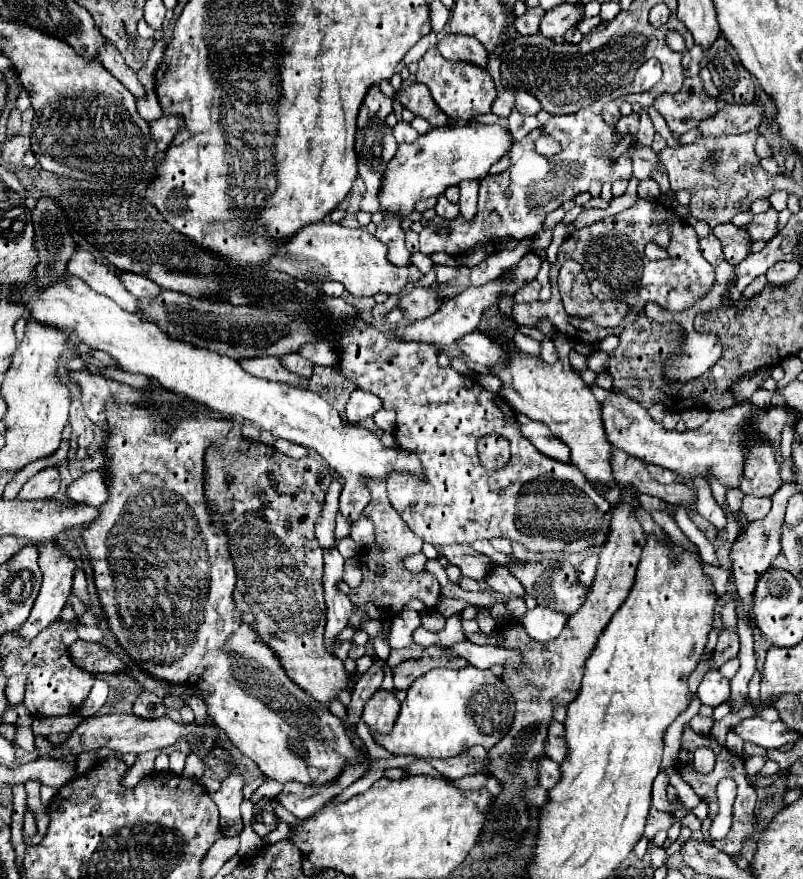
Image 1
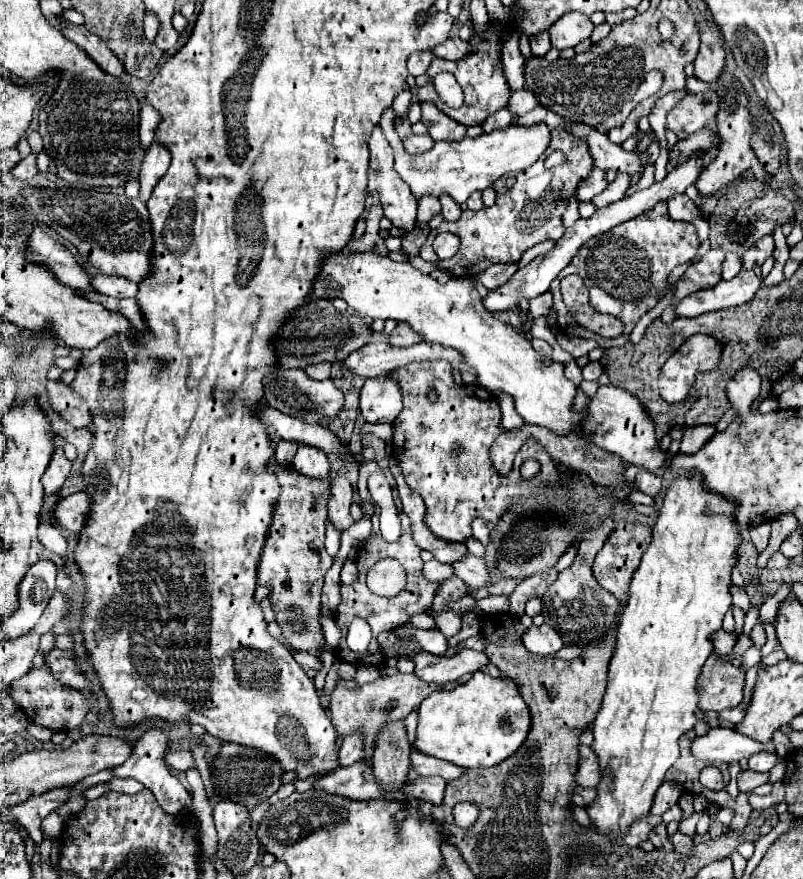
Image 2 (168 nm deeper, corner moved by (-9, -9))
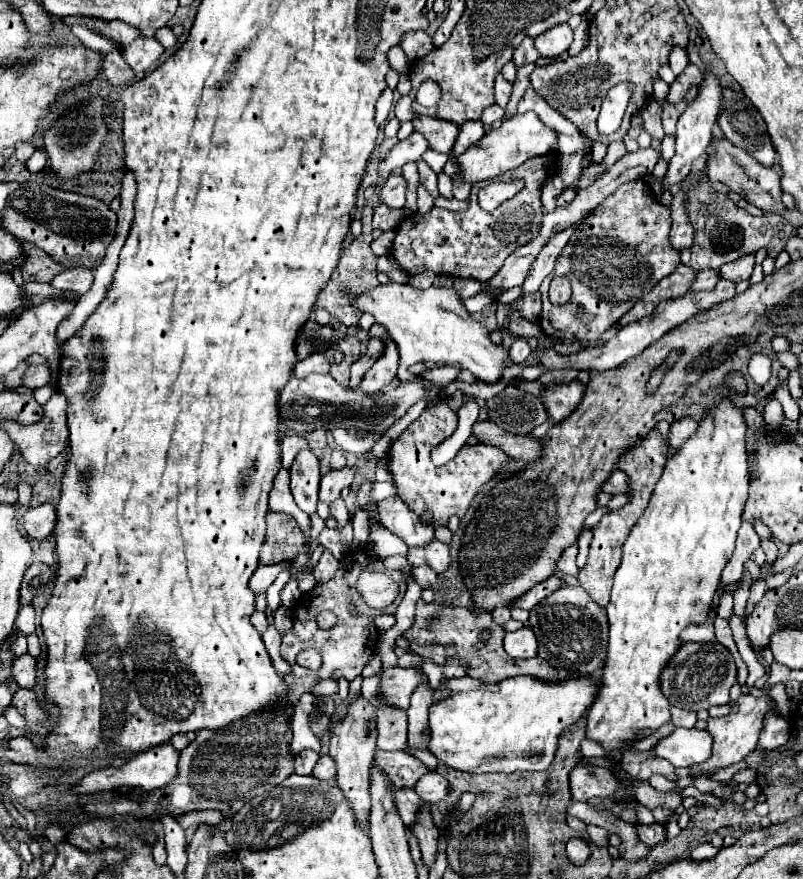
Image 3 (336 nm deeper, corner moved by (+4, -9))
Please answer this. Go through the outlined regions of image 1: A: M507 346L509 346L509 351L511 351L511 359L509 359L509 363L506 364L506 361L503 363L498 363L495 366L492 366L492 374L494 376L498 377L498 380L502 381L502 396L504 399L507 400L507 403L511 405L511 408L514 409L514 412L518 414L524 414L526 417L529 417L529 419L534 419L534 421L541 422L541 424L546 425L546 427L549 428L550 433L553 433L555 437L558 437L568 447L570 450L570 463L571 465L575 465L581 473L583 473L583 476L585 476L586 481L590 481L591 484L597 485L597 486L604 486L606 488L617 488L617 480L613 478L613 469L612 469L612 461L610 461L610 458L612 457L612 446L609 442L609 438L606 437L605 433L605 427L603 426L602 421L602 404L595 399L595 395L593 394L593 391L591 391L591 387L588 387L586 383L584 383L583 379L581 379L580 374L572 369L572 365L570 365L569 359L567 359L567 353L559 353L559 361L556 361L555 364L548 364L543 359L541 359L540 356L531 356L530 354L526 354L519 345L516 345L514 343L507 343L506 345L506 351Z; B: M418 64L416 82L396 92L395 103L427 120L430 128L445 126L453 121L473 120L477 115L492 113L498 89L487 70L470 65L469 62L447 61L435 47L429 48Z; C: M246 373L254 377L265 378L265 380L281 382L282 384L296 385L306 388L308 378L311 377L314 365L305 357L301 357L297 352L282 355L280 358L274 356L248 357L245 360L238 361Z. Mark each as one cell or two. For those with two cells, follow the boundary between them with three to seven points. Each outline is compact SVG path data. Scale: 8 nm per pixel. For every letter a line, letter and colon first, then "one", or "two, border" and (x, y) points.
A: one
B: two, border (416, 82), (421, 82), (428, 89), (436, 105), (451, 121)
C: two, border (280, 358), (280, 363), (291, 372), (307, 378)

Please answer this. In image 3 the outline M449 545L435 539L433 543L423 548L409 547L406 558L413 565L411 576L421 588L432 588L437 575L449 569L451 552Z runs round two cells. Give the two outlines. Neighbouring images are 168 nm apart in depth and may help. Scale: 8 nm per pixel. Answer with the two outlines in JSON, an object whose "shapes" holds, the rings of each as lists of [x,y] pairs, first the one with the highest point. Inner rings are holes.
{"shapes":[[[[435,539],[433,543],[423,548],[409,547],[406,558],[413,567],[427,565],[439,575],[449,569],[452,558],[449,549],[448,544]]],[[[420,566],[420,567],[414,567],[411,576],[413,577],[413,580],[421,586],[421,588],[432,588],[433,585],[436,583],[437,575],[434,570],[430,568],[430,566]]]]}

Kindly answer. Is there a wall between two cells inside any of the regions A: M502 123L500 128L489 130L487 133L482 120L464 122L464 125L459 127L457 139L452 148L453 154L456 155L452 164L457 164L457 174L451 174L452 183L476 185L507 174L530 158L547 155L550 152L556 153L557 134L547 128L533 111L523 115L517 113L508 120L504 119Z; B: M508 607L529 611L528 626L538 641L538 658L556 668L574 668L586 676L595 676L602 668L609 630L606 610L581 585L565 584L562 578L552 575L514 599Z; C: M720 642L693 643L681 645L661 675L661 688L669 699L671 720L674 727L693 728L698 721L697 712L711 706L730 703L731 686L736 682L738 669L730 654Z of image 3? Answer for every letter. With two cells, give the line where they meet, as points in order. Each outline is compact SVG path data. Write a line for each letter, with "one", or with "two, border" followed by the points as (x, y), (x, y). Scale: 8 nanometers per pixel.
A: two, border (485, 134), (470, 145), (456, 155)
B: two, border (564, 585), (560, 585), (547, 594), (529, 611)
C: two, border (670, 707), (680, 706), (696, 712)

